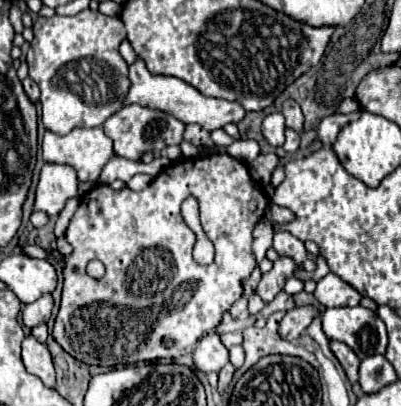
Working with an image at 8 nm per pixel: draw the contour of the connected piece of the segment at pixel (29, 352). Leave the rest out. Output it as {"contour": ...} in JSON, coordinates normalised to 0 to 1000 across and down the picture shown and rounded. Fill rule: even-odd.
{"contour":[[[72,823],[52,842],[52,862],[57,862],[57,897],[62,897],[67,916],[97,926],[112,951],[137,956],[137,906],[132,906],[132,887],[127,887],[117,852],[92,842]]]}

